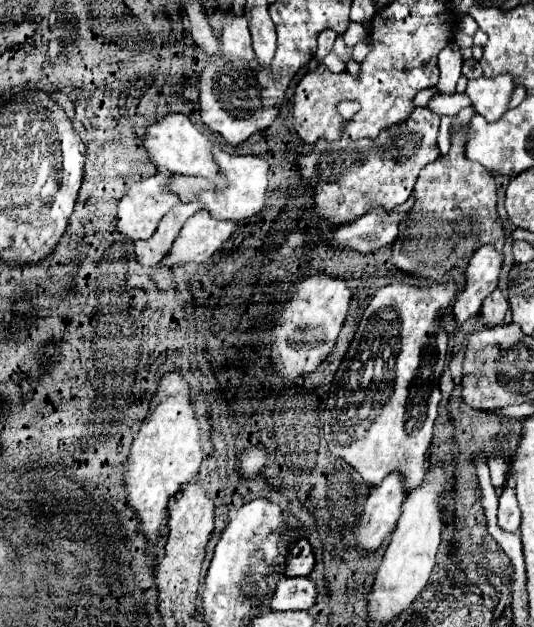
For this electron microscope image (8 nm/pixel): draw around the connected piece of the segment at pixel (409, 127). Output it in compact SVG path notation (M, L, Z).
M415 108L403 126L391 126L391 130L383 130L379 138L351 140L347 134L343 134L339 142L315 142L297 160L301 184L315 192L311 206L313 218L341 226L359 220L363 214L375 208L389 212L401 206L411 196L419 170L439 158L439 120L441 116L433 114L431 110Z

